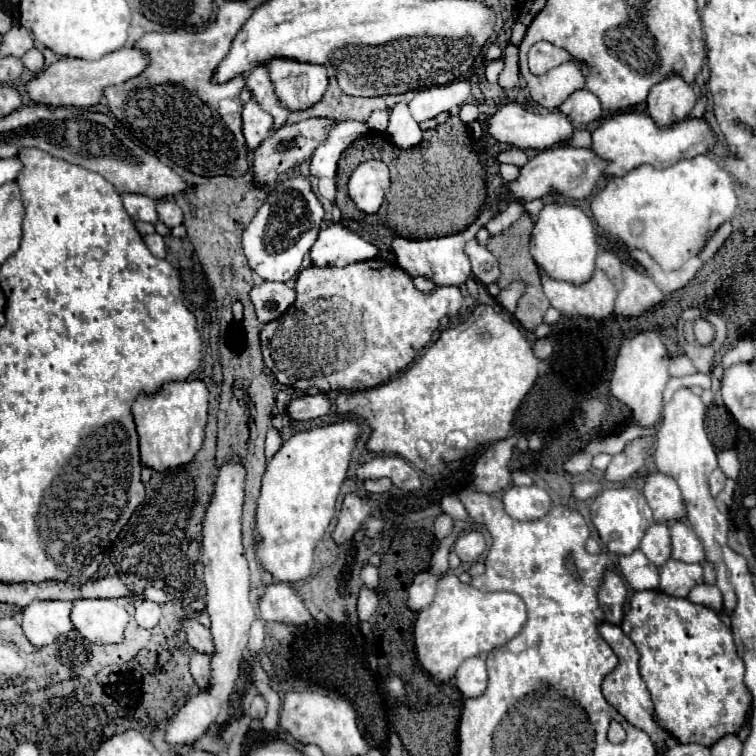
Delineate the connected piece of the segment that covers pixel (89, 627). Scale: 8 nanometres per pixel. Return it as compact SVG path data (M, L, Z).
M76 599L72 607L72 625L92 643L122 643L128 611L124 601L118 599Z

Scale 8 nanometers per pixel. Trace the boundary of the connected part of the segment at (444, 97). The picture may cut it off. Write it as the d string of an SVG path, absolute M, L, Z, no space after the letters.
M452 81L448 85L420 89L420 93L408 103L412 117L422 123L434 119L438 113L448 111L456 105L462 105L470 97L472 85L468 81Z

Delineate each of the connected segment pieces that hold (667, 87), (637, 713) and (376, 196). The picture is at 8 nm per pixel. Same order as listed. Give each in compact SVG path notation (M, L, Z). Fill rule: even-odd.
M672 75L654 85L648 95L648 115L658 127L672 127L672 123L686 119L694 105L696 95L680 75Z
M600 623L598 627L600 635L604 637L604 641L612 647L612 651L616 653L618 657L618 665L614 671L610 671L604 681L602 681L602 693L604 697L608 699L610 705L614 705L624 717L628 723L632 723L634 727L646 731L650 735L650 739L654 741L656 747L662 747L664 739L668 737L668 733L656 723L654 719L654 713L652 713L652 701L650 701L650 695L648 695L648 689L644 687L644 681L640 679L640 673L638 673L638 651L636 651L636 645L632 643L632 639L628 639L628 635L624 635L624 631L618 627L618 625L612 625L612 623Z
M364 161L348 177L348 197L362 213L378 213L384 193L390 187L390 173L382 161Z

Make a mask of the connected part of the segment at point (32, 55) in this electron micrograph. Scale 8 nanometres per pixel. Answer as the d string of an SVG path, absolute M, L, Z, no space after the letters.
M36 47L28 49L28 51L22 55L22 63L24 63L24 67L30 69L32 73L40 73L40 71L44 69L44 57L42 57L42 53L40 53Z

